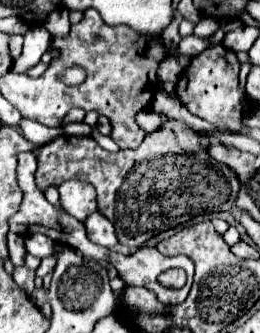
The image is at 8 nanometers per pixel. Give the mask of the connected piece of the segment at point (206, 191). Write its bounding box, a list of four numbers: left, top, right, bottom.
[33,118,239,248]

